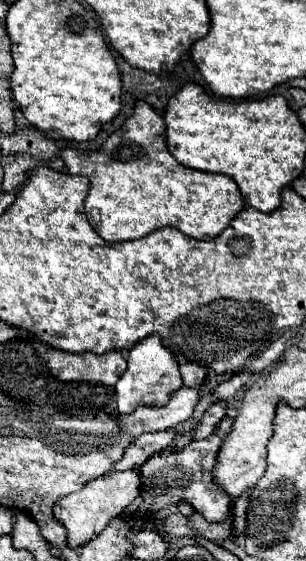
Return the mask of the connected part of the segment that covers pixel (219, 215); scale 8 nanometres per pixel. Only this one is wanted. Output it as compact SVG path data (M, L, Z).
M136 102L134 114L124 122L120 130L110 134L102 148L94 152L80 152L76 148L64 148L62 160L70 174L80 174L90 180L90 192L86 196L84 208L88 222L106 242L122 242L136 240L148 236L154 230L164 226L172 226L180 230L188 238L196 240L212 240L216 238L230 220L244 208L242 194L228 176L224 174L204 174L200 170L192 170L176 162L166 148L166 126L160 114L146 102Z

